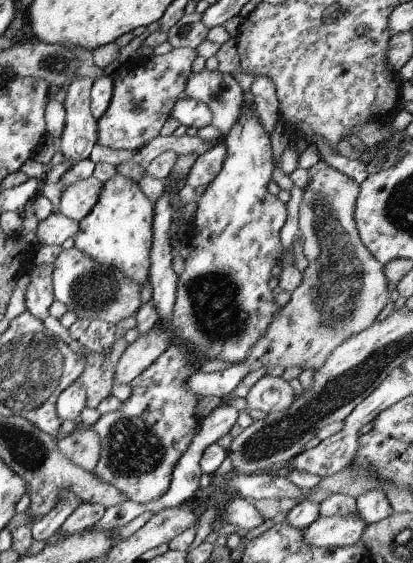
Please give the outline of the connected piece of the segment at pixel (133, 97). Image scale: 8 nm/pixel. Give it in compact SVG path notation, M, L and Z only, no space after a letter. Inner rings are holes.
M181 47L145 59L137 56L130 62L117 65L109 74L112 77L113 90L107 110L97 121L95 144L112 150L122 148L133 152L153 140L165 120L170 117L173 104L181 96L195 56L195 49Z

